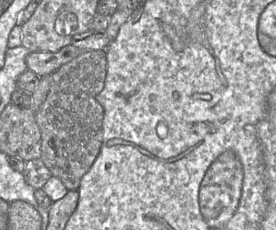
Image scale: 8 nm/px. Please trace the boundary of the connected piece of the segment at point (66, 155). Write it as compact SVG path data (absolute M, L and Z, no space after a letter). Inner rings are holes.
M106 50L83 51L52 74L47 97L36 112L41 131L40 159L68 191L79 189L81 179L93 165L102 146L104 109L97 96L105 86L106 75Z

